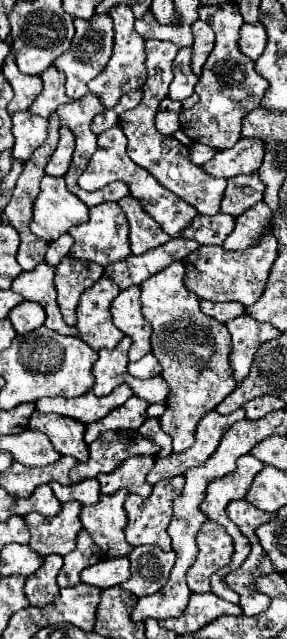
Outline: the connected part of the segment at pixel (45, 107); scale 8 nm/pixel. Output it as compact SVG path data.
M50 66L40 78L44 82L44 90L30 106L30 112L38 114L42 118L48 118L52 112L58 110L58 106L72 102L72 98L68 98L64 92L64 80L66 80L64 74L60 70L56 70L54 66Z

